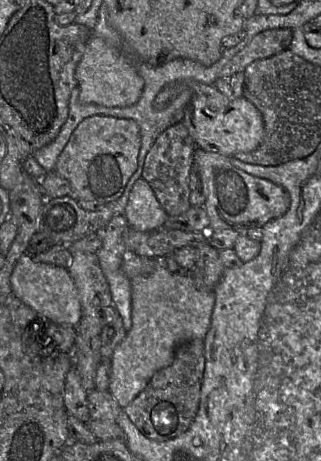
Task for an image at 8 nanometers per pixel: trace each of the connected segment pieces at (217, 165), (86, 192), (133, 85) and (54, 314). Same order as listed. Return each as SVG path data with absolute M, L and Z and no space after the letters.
M196 147L193 166L198 169L204 187L203 208L210 220L210 231L229 229L246 234L250 229L263 227L283 216L290 206L286 190L270 180L238 169L230 162L230 157Z
M94 115L85 118L72 132L60 153L54 172L65 178L75 200L110 204L118 200L138 168L140 128L131 119Z
M92 34L76 68L80 102L105 107L128 107L135 104L144 88L144 80L135 66L137 61L140 60L129 57L125 52L108 45L101 37Z
M28 254L17 261L10 277L13 294L39 316L56 324L76 327L82 317L81 303L68 268L34 262Z

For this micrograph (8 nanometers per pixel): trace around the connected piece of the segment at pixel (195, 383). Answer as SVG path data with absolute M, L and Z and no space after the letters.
M194 339L181 345L173 363L149 380L144 390L123 411L147 438L168 441L185 433L194 422L200 407L205 370L204 340Z

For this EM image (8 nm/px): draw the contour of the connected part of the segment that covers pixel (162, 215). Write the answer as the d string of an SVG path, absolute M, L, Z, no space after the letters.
M142 178L134 184L125 211L128 227L139 232L153 233L161 229L169 217Z

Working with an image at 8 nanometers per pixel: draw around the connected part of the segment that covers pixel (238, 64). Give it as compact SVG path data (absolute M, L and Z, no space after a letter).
M290 28L270 29L258 33L225 64L219 79L238 72L245 72L245 69L254 61L272 57L287 50L292 36L293 30Z

